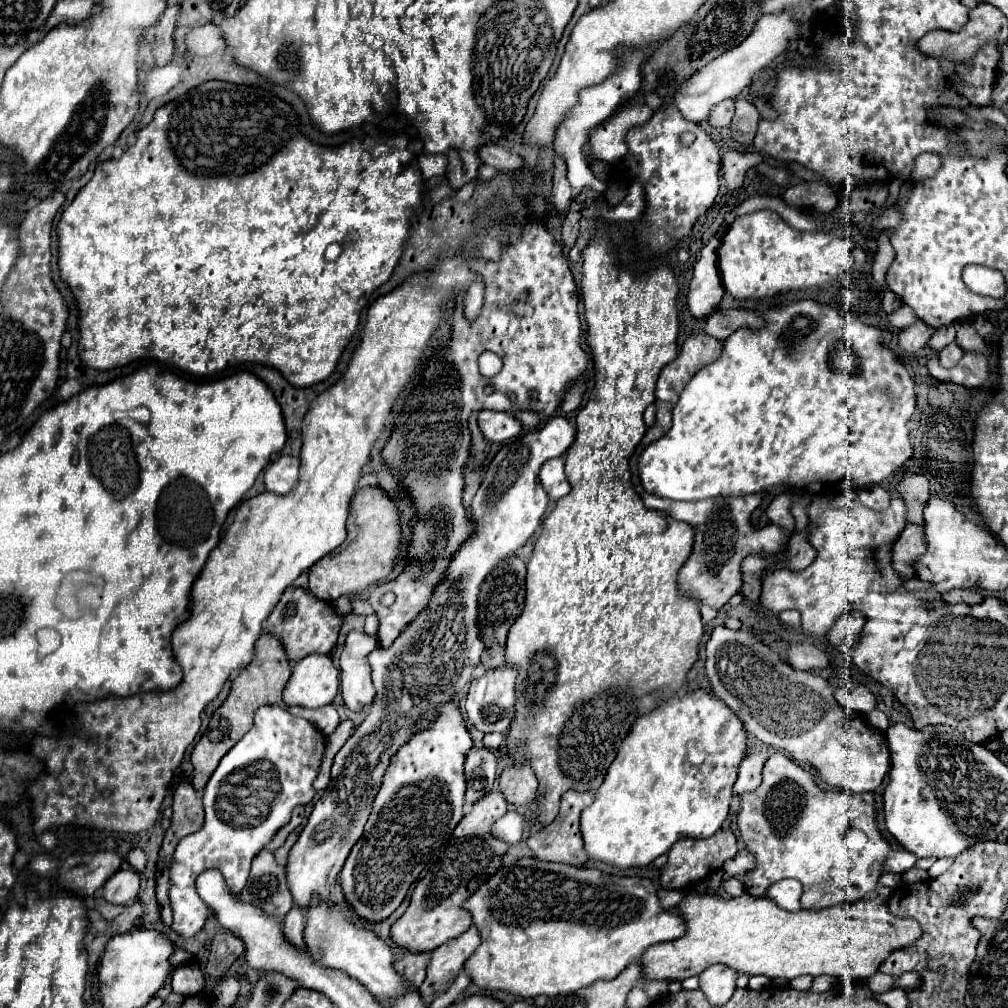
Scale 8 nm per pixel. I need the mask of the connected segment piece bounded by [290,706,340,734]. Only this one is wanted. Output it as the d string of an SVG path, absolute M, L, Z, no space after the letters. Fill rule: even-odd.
M292 706L290 712L294 716L302 716L304 720L308 720L310 724L314 724L318 730L322 730L324 734L330 734L340 723L340 718L334 706L323 706L316 710L308 710L308 708L300 708L300 706Z

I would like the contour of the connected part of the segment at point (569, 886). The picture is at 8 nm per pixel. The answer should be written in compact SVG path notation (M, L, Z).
M520 858L518 862L514 862L510 866L500 866L498 872L492 876L492 880L488 880L480 888L476 888L476 892L464 902L464 908L470 912L472 924L478 928L480 938L482 938L482 944L476 948L476 952L464 964L464 970L468 972L470 980L482 990L504 990L504 992L510 992L510 994L520 996L520 998L536 998L540 994L544 994L544 996L570 994L570 992L576 992L580 988L594 984L596 980L612 980L628 964L634 964L636 958L640 958L648 946L658 944L658 942L678 940L686 932L686 922L682 920L682 916L676 916L674 912L668 912L660 906L658 896L656 896L656 886L650 880L646 880L646 878L620 878L620 876L602 872L598 868L578 868L578 866L570 866L570 864L542 862L538 858Z

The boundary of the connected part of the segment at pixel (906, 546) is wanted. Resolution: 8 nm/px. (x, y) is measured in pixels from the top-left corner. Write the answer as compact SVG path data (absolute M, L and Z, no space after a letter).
M910 524L900 534L892 552L892 568L900 577L909 579L915 575L912 560L924 554L923 525Z

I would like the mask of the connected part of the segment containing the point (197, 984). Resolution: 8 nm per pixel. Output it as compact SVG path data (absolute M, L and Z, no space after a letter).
M198 958L176 968L172 976L172 988L176 994L182 996L196 996L206 988L206 972L202 970Z

